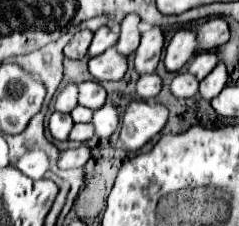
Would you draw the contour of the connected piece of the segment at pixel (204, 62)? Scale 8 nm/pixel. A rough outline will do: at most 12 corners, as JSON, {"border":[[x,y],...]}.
{"border":[[199,51],[189,73],[199,81],[219,63],[213,51]]}

